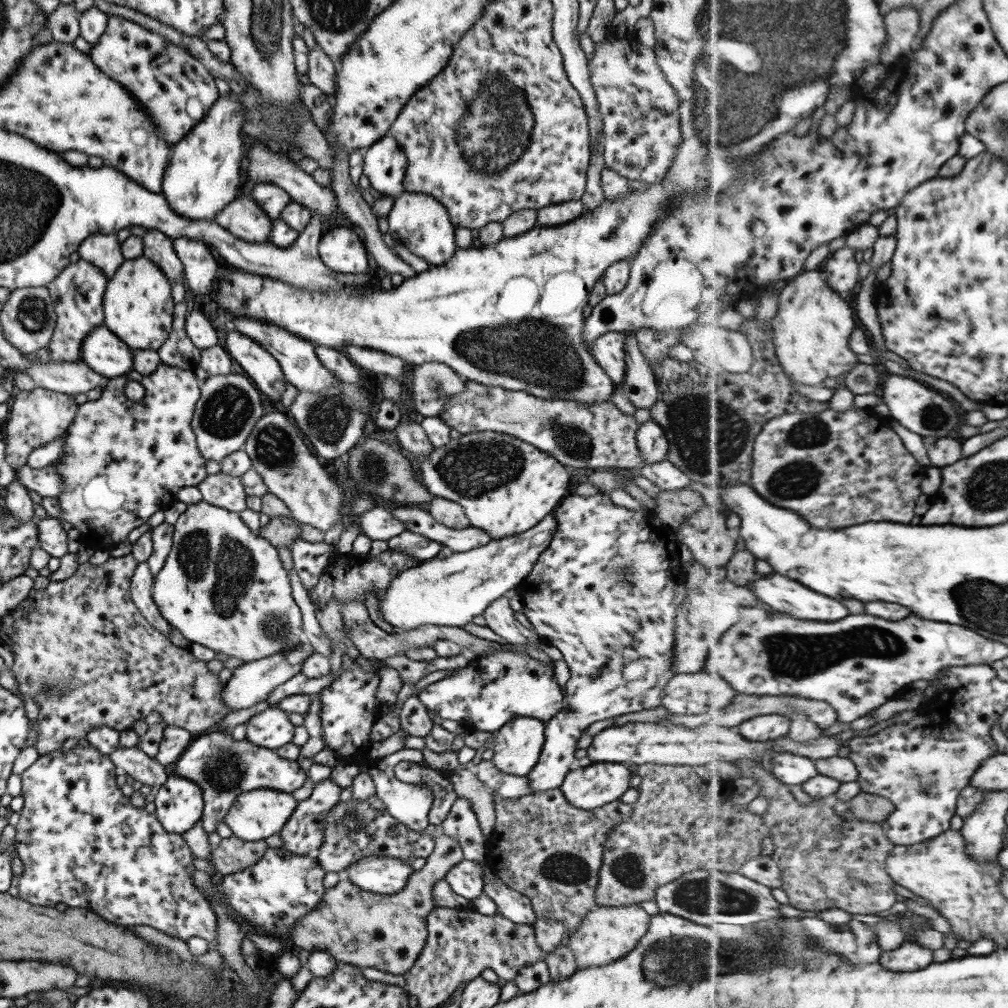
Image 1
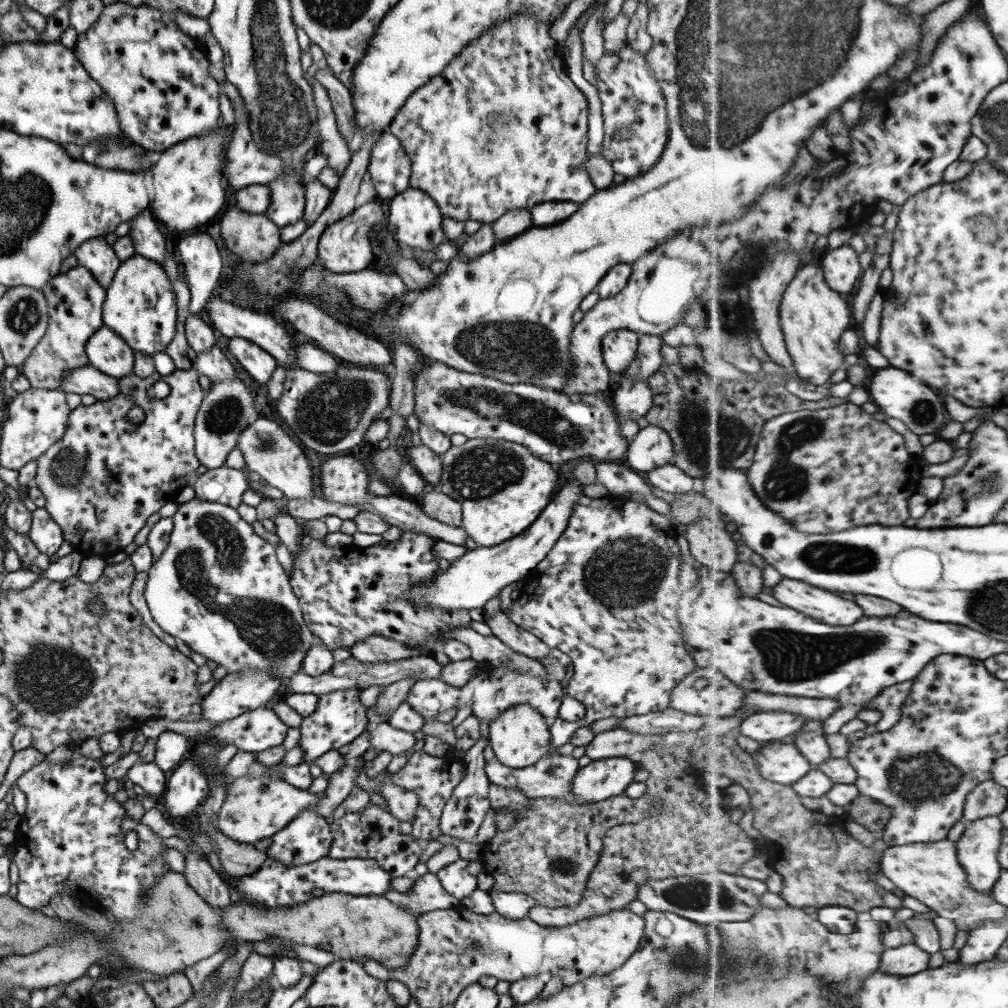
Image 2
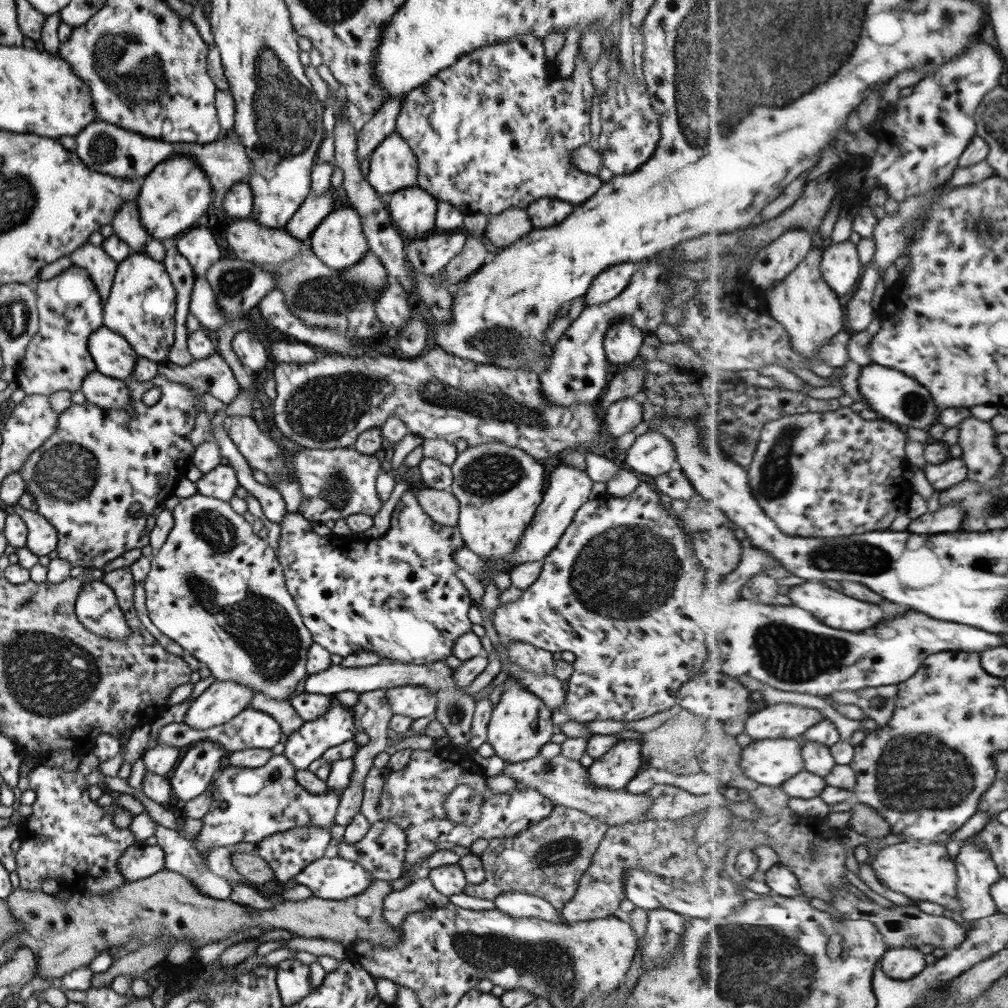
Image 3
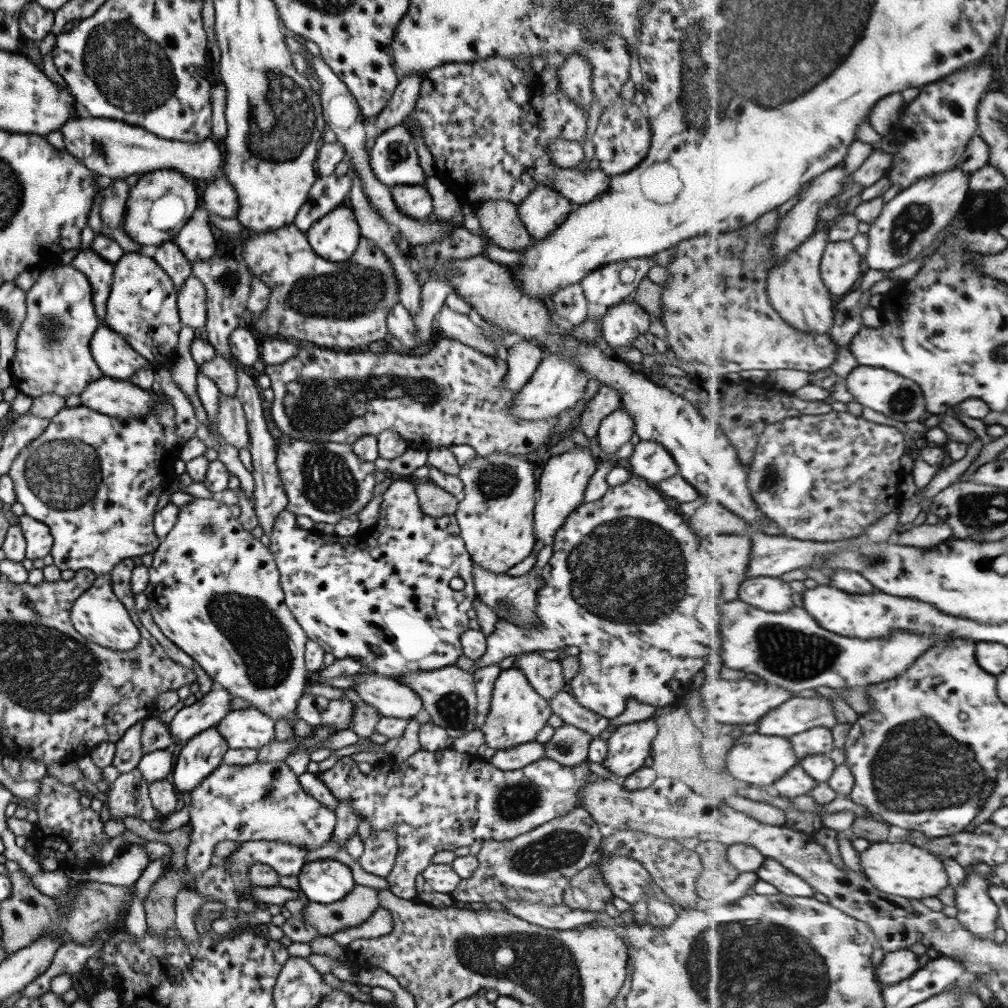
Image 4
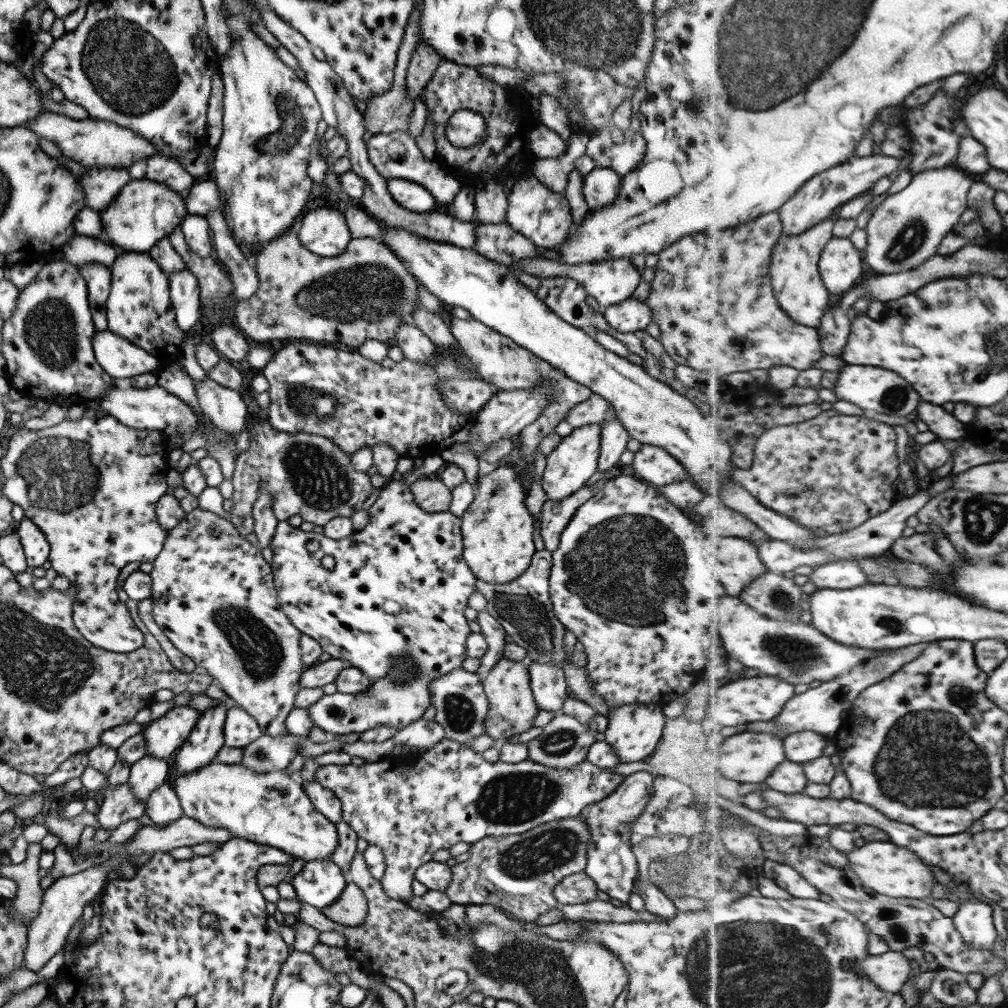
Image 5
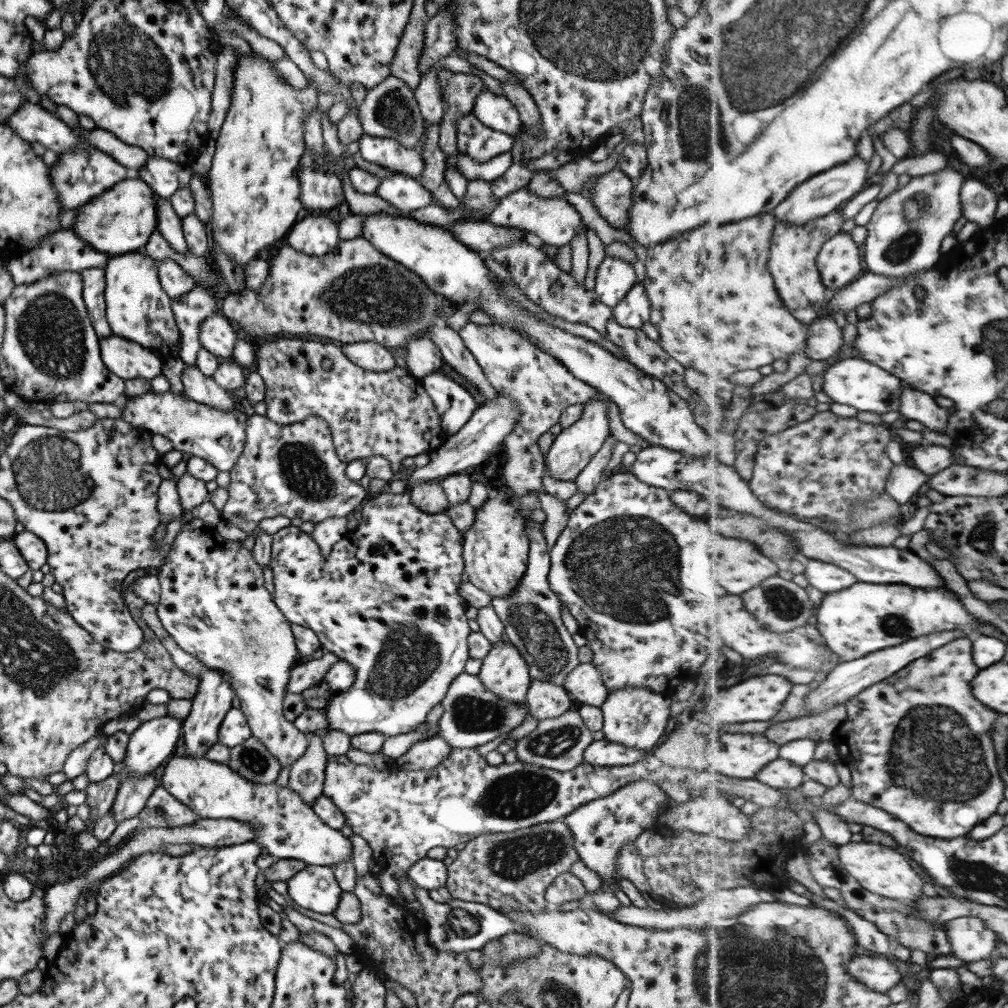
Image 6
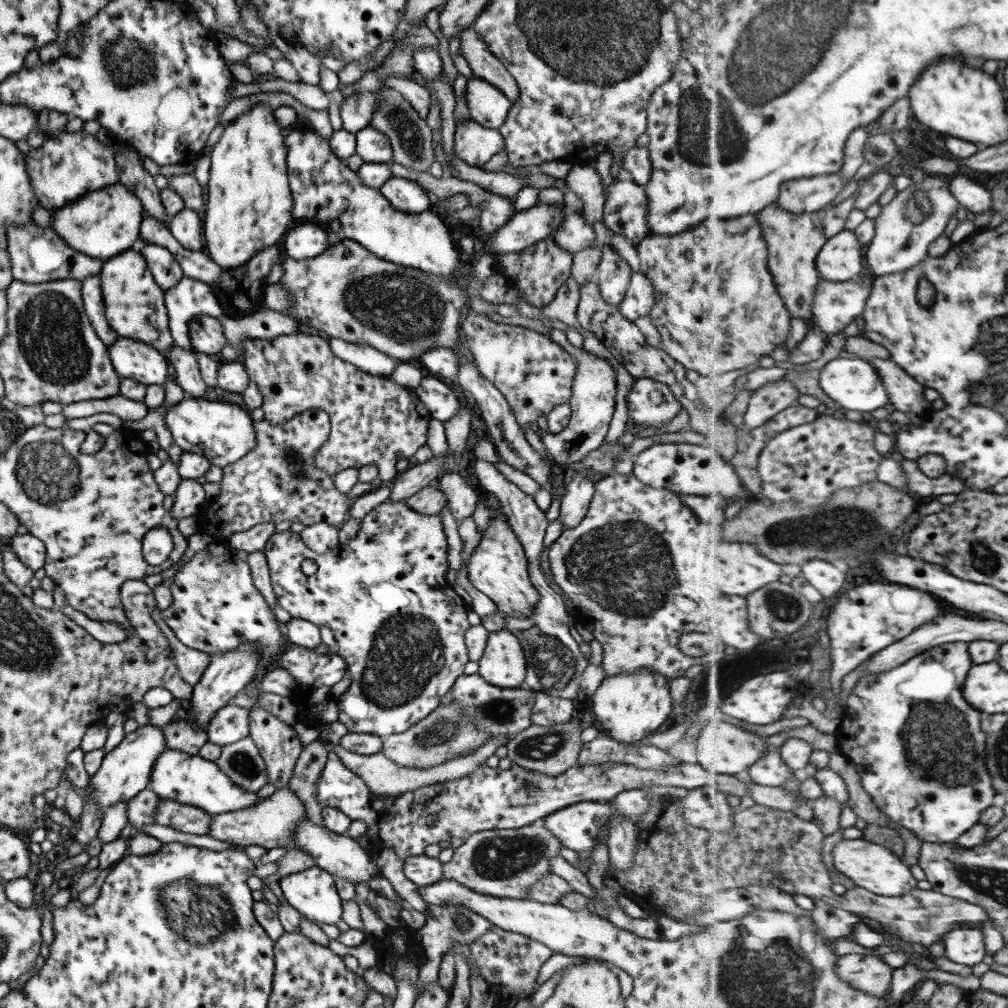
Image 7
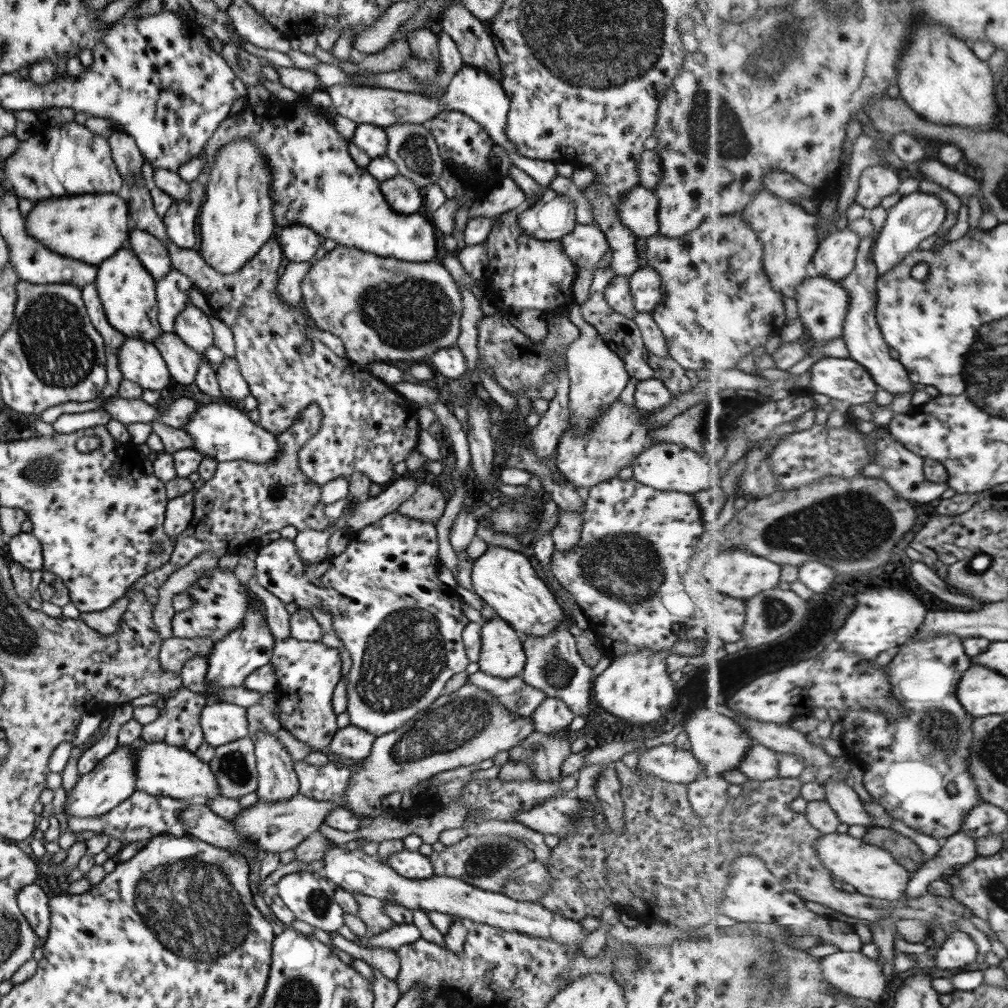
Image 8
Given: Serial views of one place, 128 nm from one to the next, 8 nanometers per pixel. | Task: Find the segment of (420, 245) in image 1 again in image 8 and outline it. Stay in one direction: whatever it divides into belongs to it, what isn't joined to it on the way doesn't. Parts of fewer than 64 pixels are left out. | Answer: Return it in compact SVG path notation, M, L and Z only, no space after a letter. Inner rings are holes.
M400 175L379 183L379 190L385 202L397 213L416 213L423 203L423 191ZM305 226L278 228L274 238L280 246L281 254L291 263L307 262L321 253L322 239Z

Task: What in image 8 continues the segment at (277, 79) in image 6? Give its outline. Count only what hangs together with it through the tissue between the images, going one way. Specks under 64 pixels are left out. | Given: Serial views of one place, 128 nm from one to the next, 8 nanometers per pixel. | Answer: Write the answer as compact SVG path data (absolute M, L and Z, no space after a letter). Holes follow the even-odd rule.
M238 138L228 142L216 152L213 167L209 169L205 187L205 201L199 209L199 256L203 262L220 274L233 274L241 268L265 244L275 237L278 227L273 222L272 198L270 198L271 173L262 152L252 142L252 138Z

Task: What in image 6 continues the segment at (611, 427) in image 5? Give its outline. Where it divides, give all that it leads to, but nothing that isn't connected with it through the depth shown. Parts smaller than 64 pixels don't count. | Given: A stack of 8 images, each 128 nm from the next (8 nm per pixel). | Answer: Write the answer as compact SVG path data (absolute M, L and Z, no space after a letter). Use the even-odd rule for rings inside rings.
M609 435L601 448L589 459L587 465L572 480L576 486L576 492L584 492L589 495L594 491L596 484L606 475L607 462L609 462L615 437Z

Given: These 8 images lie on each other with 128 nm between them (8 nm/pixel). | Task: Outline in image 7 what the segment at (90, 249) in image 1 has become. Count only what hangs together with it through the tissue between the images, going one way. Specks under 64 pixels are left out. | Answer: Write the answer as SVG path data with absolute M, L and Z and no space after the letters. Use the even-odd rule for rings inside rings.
M88 276L80 281L80 297L82 298L85 315L99 337L99 340L107 347L115 342L119 336L107 324L104 316L104 302L100 291L98 276Z

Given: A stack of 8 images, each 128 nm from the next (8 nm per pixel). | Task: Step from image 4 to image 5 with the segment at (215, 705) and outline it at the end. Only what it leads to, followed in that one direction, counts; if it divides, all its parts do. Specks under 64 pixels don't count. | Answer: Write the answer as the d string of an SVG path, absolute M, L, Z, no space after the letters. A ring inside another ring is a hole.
M185 705L168 708L162 716L140 730L145 741L145 755L153 758L169 758L184 742L199 716L199 710L191 710Z

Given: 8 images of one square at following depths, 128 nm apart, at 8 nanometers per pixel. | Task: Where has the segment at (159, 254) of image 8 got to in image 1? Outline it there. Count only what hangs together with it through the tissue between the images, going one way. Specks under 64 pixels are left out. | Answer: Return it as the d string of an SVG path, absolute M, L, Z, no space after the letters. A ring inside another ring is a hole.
M230 318L227 319L227 325L229 329L244 334L272 354L282 370L285 381L293 385L297 391L317 392L326 389L329 385L341 383L317 360L313 352L314 345L300 336L295 336L277 325L263 324L251 318Z

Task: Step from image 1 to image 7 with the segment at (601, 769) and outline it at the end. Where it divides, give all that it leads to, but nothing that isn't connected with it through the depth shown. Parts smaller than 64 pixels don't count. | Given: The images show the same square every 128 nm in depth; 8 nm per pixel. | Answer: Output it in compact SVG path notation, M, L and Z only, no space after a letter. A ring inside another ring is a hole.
M647 668L604 676L591 696L591 712L602 728L609 732L611 739L623 744L635 744L656 732L662 722L667 720L673 701L668 681L664 676L651 674Z

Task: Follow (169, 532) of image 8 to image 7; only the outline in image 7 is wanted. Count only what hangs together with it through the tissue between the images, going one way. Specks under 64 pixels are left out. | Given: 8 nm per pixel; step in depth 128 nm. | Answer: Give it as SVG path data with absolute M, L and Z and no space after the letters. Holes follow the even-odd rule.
M180 479L174 490L170 516L176 520L197 515L205 500L205 493L201 489L201 484L193 479Z

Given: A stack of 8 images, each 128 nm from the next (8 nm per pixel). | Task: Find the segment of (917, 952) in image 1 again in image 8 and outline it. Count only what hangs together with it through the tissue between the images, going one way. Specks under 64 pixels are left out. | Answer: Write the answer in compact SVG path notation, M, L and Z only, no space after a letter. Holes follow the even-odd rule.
M839 950L824 956L820 963L828 983L853 998L877 1002L890 981L878 960L864 956L861 951Z

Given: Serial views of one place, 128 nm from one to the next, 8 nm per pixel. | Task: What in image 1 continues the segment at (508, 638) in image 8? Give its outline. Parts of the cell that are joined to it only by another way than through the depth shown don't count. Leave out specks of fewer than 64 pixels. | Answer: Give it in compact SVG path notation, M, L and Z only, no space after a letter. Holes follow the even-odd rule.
M516 716L495 731L493 764L505 774L526 776L537 764L544 743L544 721Z

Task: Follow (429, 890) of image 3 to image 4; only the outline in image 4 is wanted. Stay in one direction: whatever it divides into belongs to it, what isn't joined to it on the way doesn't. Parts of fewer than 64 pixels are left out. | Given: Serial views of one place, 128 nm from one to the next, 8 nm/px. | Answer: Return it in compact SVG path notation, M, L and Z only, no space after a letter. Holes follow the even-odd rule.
M377 908L365 922L356 928L349 927L330 934L330 937L339 945L347 947L351 941L375 938L387 934L392 927L390 914L382 908Z

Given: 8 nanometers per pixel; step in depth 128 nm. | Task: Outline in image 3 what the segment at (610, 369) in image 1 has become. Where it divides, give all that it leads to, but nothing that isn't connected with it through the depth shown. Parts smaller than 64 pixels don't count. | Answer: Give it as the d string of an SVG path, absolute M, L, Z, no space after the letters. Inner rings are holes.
M615 322L605 331L602 348L609 363L625 364L635 360L644 333L627 322Z

